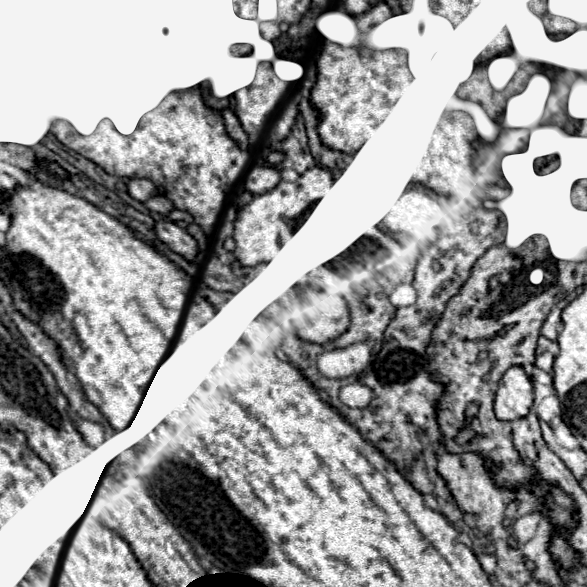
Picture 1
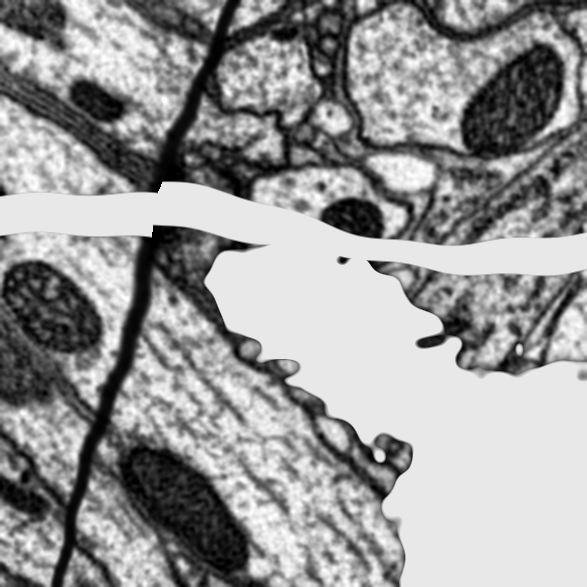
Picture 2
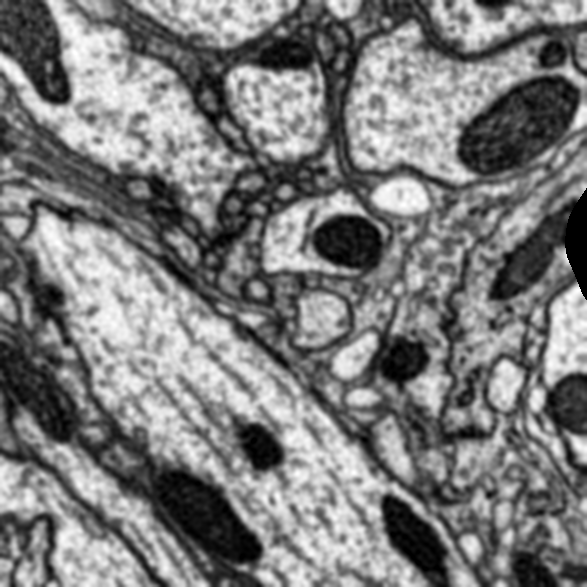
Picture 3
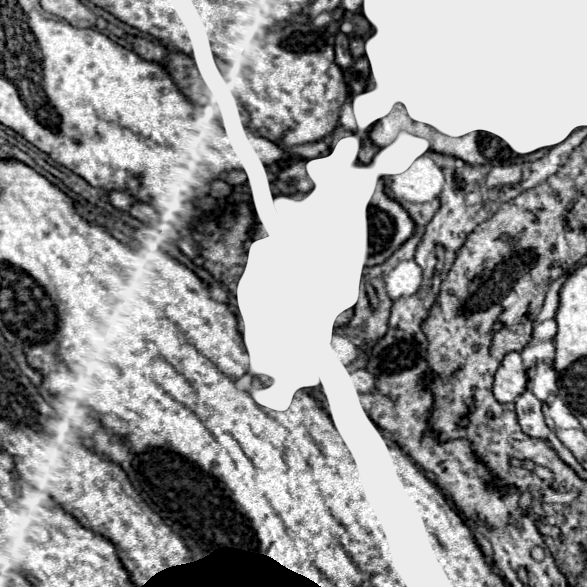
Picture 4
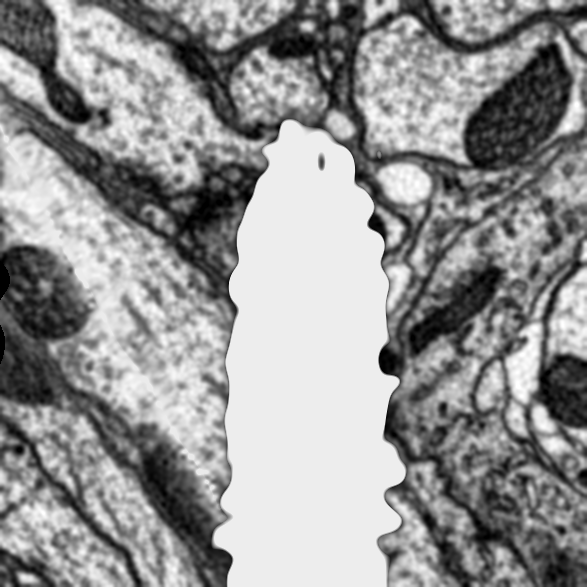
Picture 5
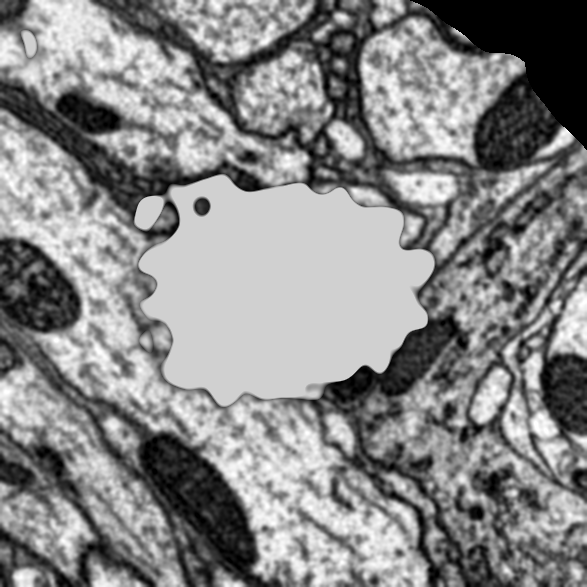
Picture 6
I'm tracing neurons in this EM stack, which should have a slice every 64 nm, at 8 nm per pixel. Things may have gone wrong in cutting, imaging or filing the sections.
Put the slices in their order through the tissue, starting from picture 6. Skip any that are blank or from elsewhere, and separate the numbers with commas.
6, 2, 5, 4, 1, 3

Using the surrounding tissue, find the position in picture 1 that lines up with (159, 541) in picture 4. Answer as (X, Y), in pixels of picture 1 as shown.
(166, 542)

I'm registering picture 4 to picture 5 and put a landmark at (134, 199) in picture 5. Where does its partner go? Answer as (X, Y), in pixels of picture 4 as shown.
(123, 219)

